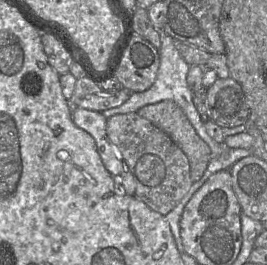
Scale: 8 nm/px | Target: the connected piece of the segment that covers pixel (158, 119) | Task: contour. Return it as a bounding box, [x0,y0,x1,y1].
[136,100,211,183]

